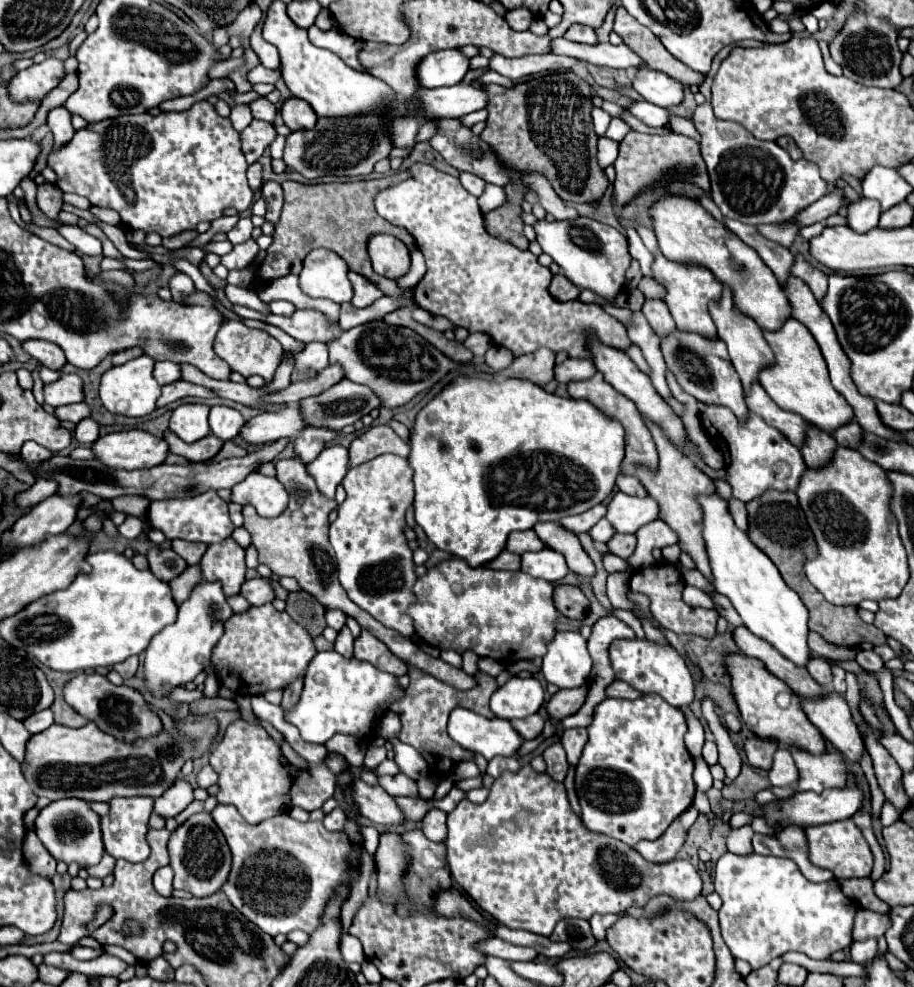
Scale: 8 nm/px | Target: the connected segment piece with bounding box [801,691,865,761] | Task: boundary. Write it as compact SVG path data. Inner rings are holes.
M829 691L825 699L801 699L801 703L809 721L833 747L845 755L845 759L861 759L861 753L865 749L863 739L851 719L847 701L839 693Z

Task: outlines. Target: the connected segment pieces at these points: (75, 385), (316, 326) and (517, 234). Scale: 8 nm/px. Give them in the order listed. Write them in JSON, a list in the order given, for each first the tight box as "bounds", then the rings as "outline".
[{"bounds":[45,375,83,407],"outline":[[[65,375],[55,383],[45,385],[45,403],[51,407],[71,405],[79,401],[83,401],[83,381],[77,375]]]},{"bounds":[229,305,337,343],"outline":[[[231,305],[229,311],[233,311],[237,317],[243,317],[243,319],[257,319],[257,321],[275,325],[275,327],[283,329],[287,335],[291,335],[303,343],[311,343],[311,341],[323,341],[325,343],[325,341],[335,337],[335,329],[337,329],[337,323],[329,327],[327,325],[329,321],[319,311],[295,311],[289,317],[263,315],[259,311],[243,307],[243,305]]]},{"bounds":[485,183,529,249],"outline":[[[511,183],[505,187],[505,193],[509,197],[509,205],[503,205],[491,213],[485,215],[485,227],[493,237],[505,239],[513,243],[519,249],[527,249],[529,241],[523,235],[523,221],[521,221],[521,207],[525,187],[521,183]]]}]

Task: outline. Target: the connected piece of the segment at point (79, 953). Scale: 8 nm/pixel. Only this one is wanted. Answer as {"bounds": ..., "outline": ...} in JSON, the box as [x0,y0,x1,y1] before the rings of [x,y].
{"bounds":[71,947,105,961],"outline":[[[75,947],[71,951],[73,957],[77,957],[79,961],[89,961],[89,959],[97,959],[99,955],[103,955],[105,949],[89,949],[89,947]]]}

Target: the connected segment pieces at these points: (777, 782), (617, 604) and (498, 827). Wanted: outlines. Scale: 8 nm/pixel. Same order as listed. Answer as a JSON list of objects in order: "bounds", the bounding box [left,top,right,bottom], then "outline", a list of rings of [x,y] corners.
[{"bounds":[769,747,799,787],"outline":[[[779,747],[773,755],[773,763],[769,769],[769,781],[775,787],[783,787],[783,785],[791,785],[795,787],[799,779],[799,771],[795,767],[795,761],[789,753],[787,747]]]},{"bounds":[607,573,635,613],"outline":[[[613,573],[609,575],[607,579],[607,595],[609,595],[609,601],[615,609],[625,609],[625,611],[631,611],[635,613],[635,607],[633,603],[625,597],[625,589],[627,589],[627,573]]]},{"bounds":[447,765,703,937],"outline":[[[531,765],[519,773],[503,773],[495,779],[485,803],[475,805],[463,799],[447,815],[447,865],[459,889],[471,897],[485,913],[509,929],[523,929],[549,937],[561,919],[591,919],[595,913],[625,913],[629,907],[643,907],[651,897],[667,893],[675,899],[695,899],[703,881],[689,861],[675,859],[665,865],[647,863],[629,845],[583,827],[571,811],[563,783],[553,781],[547,773],[535,773]]]}]

